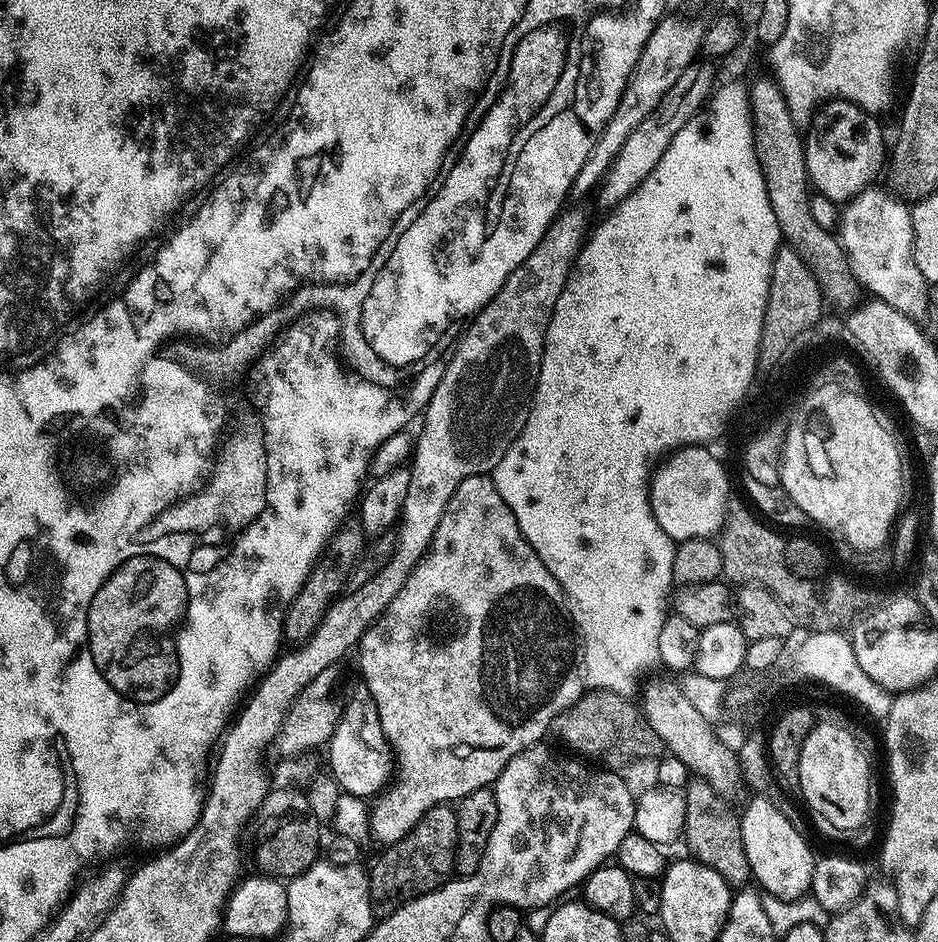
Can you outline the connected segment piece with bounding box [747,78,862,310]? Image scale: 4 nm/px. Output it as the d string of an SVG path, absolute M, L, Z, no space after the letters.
M772 78L749 83L747 90L748 106L752 112L754 150L758 166L762 170L762 178L766 182L774 218L778 218L781 237L811 266L825 301L831 307L833 304L836 308L844 308L843 310L851 309L861 299L862 289L850 270L839 239L833 233L831 236L812 213L812 204L808 201L810 181L806 170L804 136L801 129L800 132L796 129L799 128L798 122L792 116L784 92Z

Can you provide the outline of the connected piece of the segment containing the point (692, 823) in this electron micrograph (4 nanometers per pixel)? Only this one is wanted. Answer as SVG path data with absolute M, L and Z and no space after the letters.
M701 778L689 779L686 787L683 789L683 794L686 802L686 822L684 823L682 840L683 843L688 843L688 848L692 851L689 853L710 870L722 874L722 878L729 886L747 885L752 880L752 871L750 870L750 862L746 862L746 846L742 846L742 830L740 829L740 818L737 809L732 809L724 801L727 799L720 792L716 791L714 786Z

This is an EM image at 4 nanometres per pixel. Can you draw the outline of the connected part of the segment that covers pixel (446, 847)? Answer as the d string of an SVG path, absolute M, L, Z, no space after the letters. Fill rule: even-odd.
M435 804L414 826L406 838L385 847L380 861L370 868L368 885L372 910L383 918L397 912L403 904L417 900L428 892L436 892L453 879L456 872L456 852L460 845L456 808L448 804Z

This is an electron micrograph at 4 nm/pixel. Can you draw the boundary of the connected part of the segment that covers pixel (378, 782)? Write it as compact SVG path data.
M357 683L352 697L342 704L340 721L331 740L326 745L330 775L340 783L347 795L361 798L375 797L389 783L394 772L392 747L384 736L380 719L376 713L376 703L364 683Z

